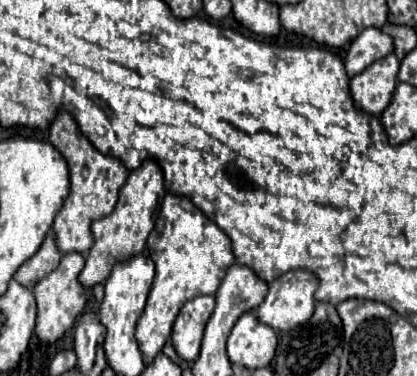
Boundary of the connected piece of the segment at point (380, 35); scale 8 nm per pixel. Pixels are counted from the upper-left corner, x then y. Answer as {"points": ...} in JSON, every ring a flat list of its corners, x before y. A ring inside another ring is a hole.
{"points":[[365,28,353,42,345,58,345,68,349,76,363,72,375,60,385,58,389,52,395,50,393,38,379,28]]}

